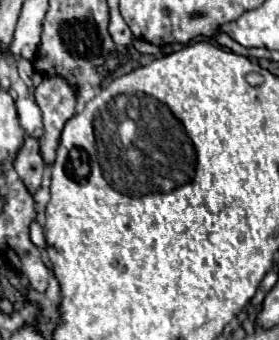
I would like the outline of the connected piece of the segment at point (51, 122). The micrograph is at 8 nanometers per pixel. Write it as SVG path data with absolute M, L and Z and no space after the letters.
M43 77L35 89L35 101L43 113L43 135L39 147L45 165L55 161L63 125L75 115L77 95L79 91L73 85L67 85L61 77Z

